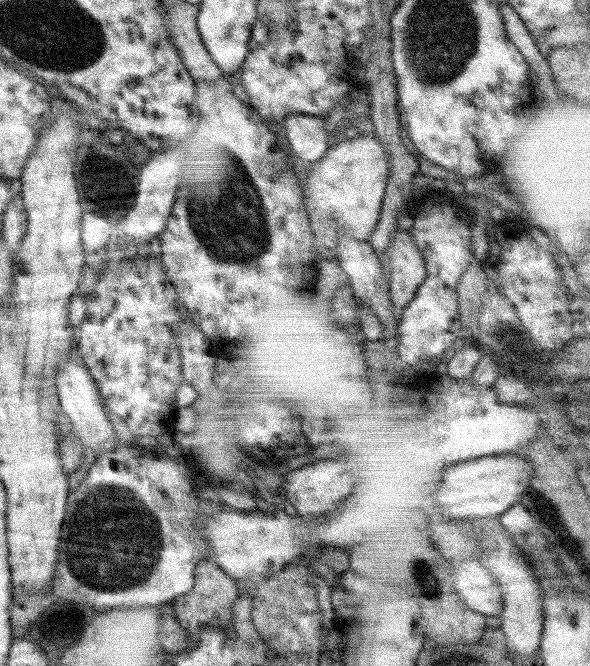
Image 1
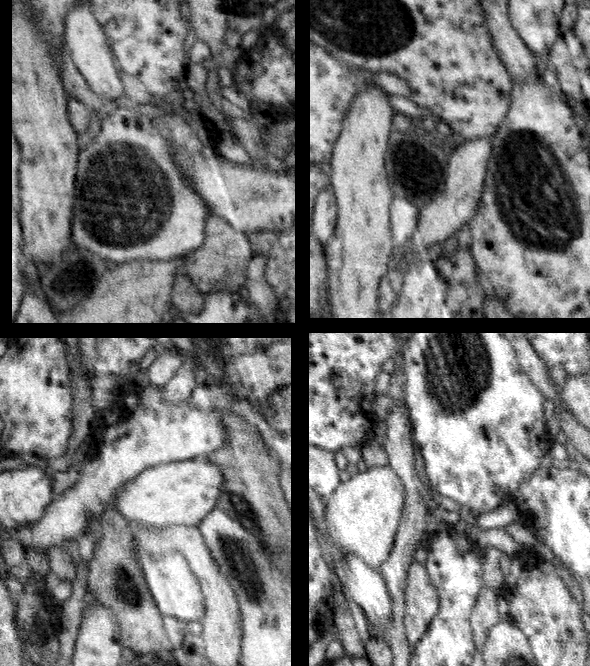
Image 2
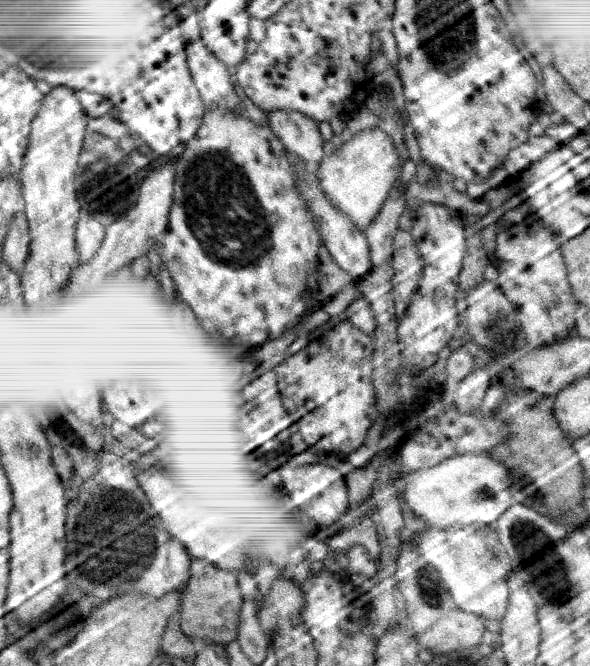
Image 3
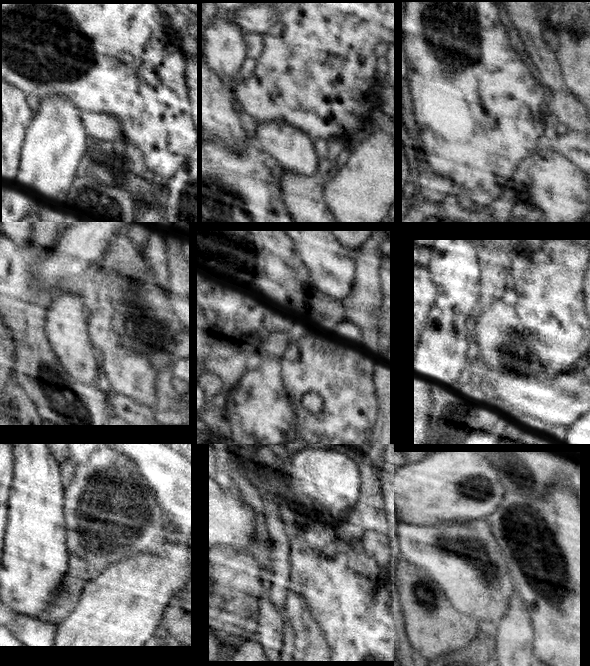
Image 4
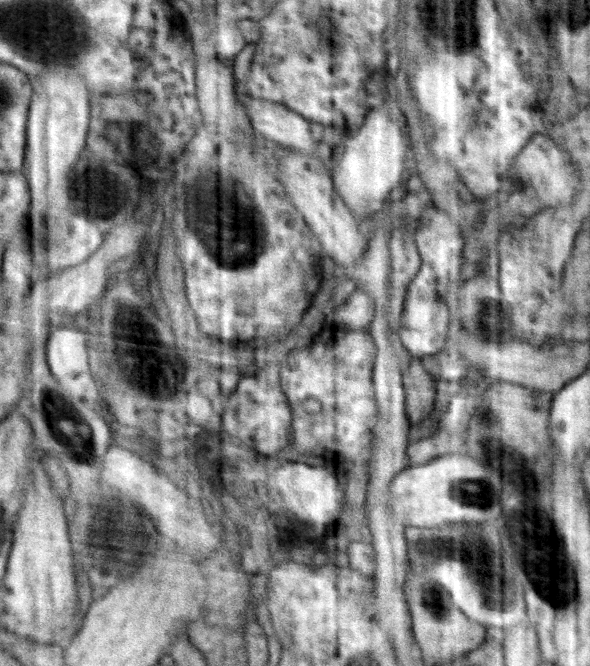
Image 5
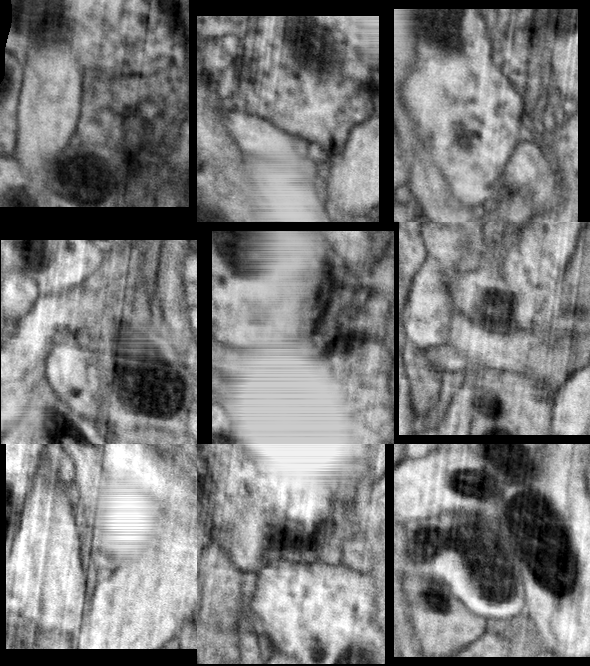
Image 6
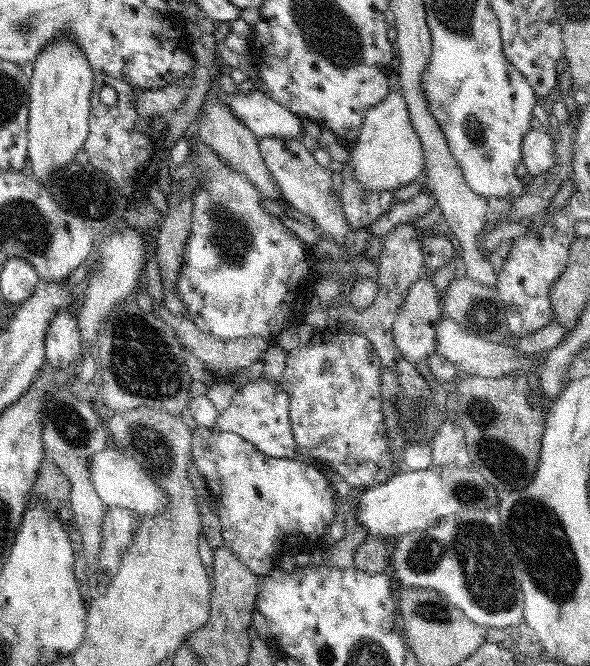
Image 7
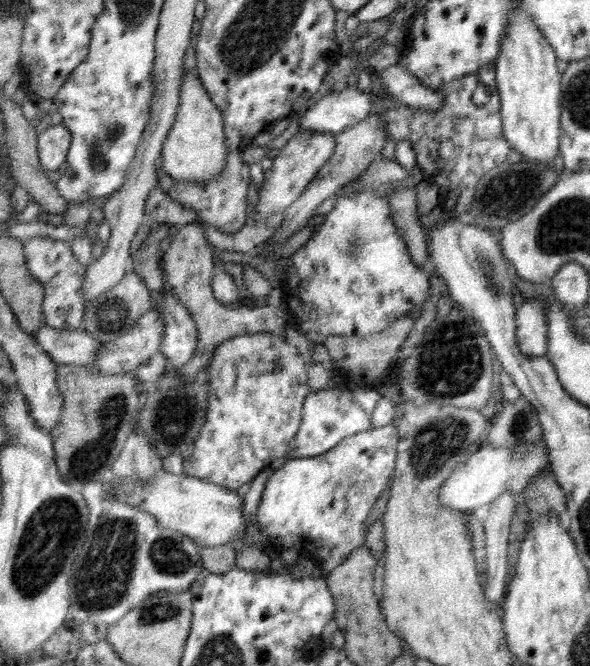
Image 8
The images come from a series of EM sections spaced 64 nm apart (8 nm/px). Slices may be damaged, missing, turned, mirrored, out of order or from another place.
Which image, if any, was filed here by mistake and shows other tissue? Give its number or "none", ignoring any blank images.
none

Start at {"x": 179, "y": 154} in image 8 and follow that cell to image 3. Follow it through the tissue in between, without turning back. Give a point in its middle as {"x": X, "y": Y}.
{"x": 357, "y": 178}

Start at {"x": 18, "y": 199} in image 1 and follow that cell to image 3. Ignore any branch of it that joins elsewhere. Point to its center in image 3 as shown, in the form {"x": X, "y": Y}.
{"x": 16, "y": 246}

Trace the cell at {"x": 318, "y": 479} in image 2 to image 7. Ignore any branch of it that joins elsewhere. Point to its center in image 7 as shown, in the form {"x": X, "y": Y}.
{"x": 266, "y": 119}

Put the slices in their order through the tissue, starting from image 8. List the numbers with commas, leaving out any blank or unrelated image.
8, 7, 6, 5, 4, 3, 2, 1

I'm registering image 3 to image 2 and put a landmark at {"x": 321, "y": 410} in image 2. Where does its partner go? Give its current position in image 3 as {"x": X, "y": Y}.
{"x": 308, "y": 77}

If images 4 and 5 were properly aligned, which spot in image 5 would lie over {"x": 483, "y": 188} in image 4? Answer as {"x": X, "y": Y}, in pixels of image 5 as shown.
{"x": 479, "y": 177}

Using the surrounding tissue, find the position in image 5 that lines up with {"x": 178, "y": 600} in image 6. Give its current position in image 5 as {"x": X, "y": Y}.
{"x": 173, "y": 617}

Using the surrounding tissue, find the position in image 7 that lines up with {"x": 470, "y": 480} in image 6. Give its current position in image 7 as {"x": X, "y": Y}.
{"x": 470, "y": 490}

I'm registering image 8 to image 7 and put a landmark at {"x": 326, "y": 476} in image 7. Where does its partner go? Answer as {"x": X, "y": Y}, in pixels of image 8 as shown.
{"x": 263, "y": 476}

